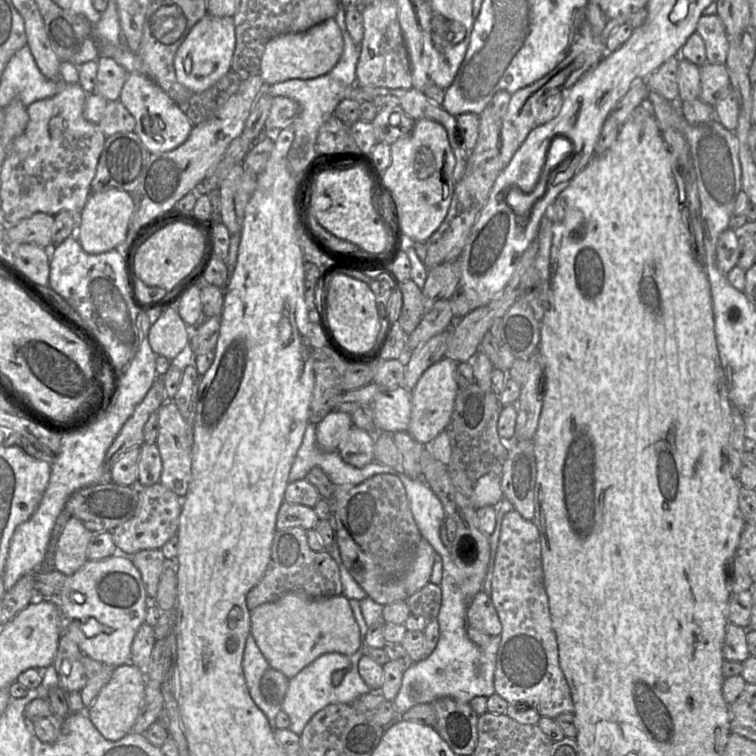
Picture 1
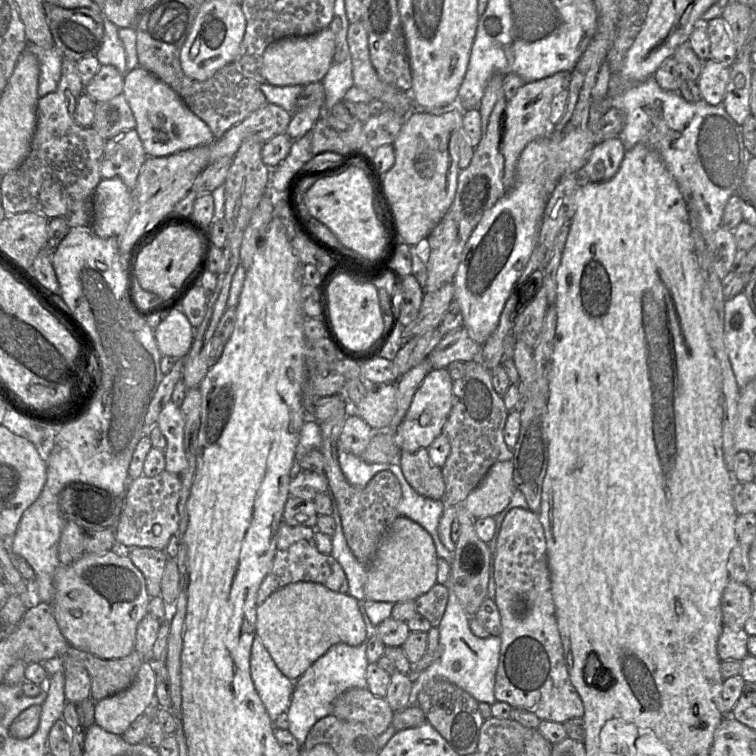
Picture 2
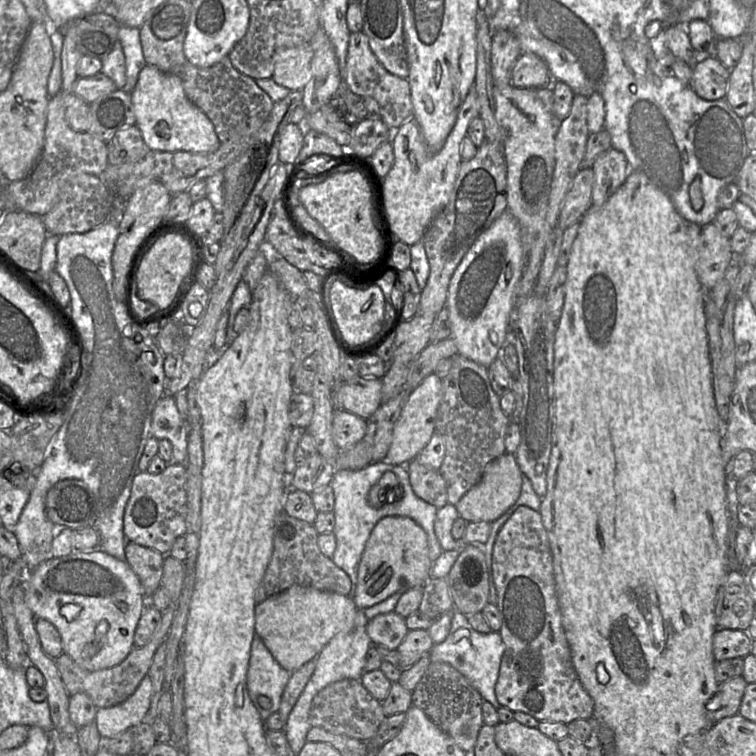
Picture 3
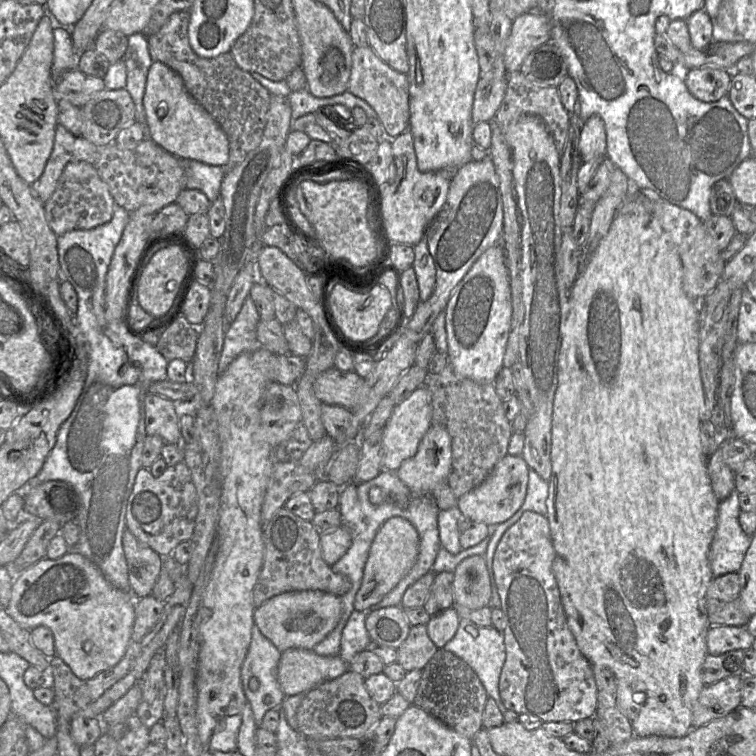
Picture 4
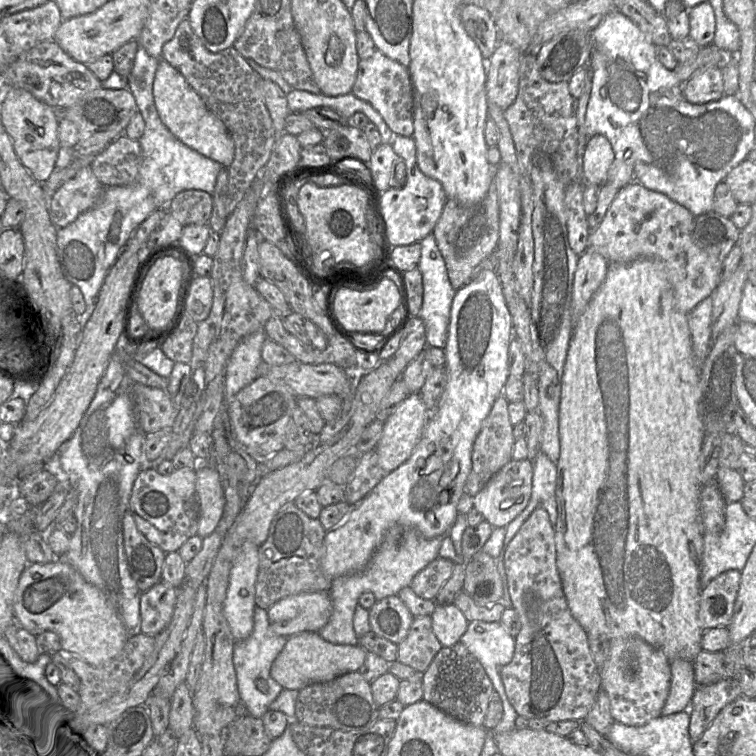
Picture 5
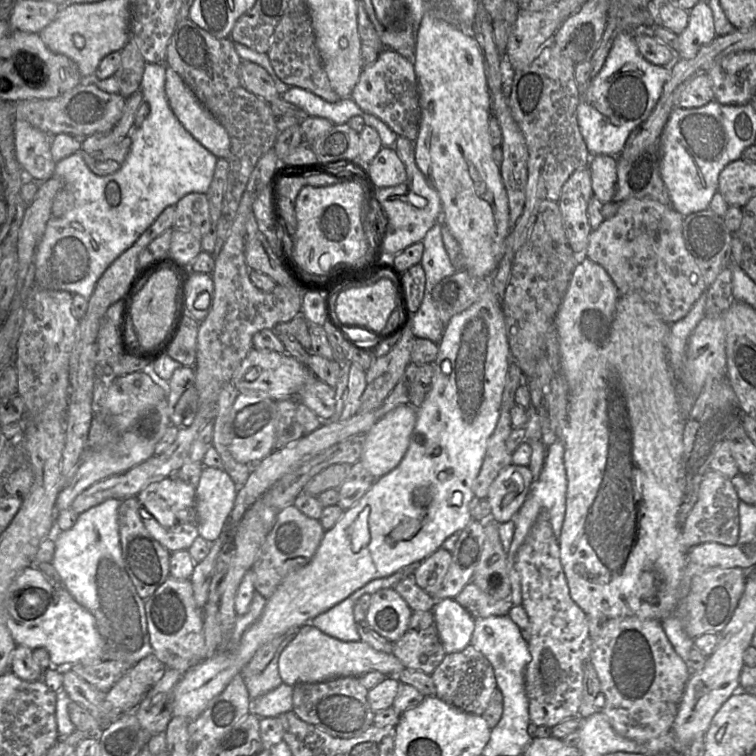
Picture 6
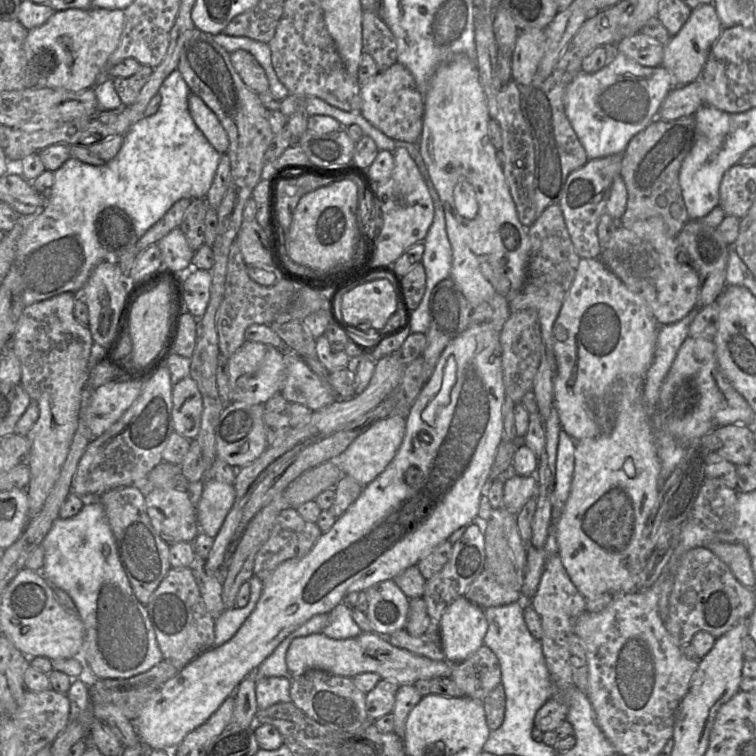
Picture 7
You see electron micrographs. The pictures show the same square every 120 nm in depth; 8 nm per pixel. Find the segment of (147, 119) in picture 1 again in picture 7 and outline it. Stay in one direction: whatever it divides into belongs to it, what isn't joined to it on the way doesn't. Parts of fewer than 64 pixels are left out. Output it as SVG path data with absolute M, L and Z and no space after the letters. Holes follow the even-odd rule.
M193 93L188 97L188 109L196 126L214 149L220 154L226 154L229 148L229 139L212 110Z

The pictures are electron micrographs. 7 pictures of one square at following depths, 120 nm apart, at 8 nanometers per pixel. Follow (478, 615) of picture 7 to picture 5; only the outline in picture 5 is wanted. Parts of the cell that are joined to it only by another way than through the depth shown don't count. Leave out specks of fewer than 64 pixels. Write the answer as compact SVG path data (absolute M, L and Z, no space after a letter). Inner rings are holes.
M453 603L436 604L431 620L433 632L443 647L457 644L469 625L464 614Z

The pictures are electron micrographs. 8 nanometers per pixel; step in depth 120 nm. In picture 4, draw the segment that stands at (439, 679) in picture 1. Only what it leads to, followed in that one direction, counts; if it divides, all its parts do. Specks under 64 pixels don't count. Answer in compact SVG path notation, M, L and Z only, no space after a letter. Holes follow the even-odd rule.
M460 619L460 623L454 637L441 649L452 652L465 661L477 674L482 682L488 697L495 700L502 715L508 710L501 701L499 694L499 679L506 659L506 650L503 633L500 633L492 625L483 627L468 619Z

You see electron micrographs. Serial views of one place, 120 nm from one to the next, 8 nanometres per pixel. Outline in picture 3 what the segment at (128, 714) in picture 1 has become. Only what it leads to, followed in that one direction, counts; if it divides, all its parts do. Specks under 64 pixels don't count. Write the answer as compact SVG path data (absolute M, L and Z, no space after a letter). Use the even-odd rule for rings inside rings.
M146 675L126 700L111 707L98 708L95 723L103 739L113 738L140 724L150 707L151 696L152 684Z

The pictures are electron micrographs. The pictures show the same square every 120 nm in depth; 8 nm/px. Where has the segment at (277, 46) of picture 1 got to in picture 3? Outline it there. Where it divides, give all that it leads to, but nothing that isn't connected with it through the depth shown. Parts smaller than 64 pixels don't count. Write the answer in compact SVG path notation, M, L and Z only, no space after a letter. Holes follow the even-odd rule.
M310 44L276 53L272 79L290 91L302 91L311 79L313 54Z

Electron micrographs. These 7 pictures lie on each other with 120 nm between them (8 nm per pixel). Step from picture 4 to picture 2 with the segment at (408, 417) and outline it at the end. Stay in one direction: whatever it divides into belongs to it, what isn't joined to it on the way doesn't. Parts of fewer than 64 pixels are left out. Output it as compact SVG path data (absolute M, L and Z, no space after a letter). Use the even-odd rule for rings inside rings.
M447 368L432 369L425 376L396 430L396 442L401 451L427 449L436 437L442 434L442 428L452 408L452 383Z

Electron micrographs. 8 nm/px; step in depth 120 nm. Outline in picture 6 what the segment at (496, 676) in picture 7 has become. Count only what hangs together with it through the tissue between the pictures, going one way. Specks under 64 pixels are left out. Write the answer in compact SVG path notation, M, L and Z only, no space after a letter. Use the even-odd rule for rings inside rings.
M470 644L460 652L446 654L430 676L436 688L436 697L465 712L476 715L484 713L497 687L492 664Z

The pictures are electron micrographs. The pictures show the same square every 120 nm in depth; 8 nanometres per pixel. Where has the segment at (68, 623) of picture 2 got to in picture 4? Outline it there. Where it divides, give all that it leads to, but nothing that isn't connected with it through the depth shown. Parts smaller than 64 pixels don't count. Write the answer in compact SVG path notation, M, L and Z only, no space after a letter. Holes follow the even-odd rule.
M70 550L55 560L42 558L18 573L12 583L12 594L6 611L15 622L29 630L38 626L49 628L54 636L56 655L78 678L87 680L115 667L123 658L132 641L136 599L131 591L124 591L110 584L98 566L88 558Z

